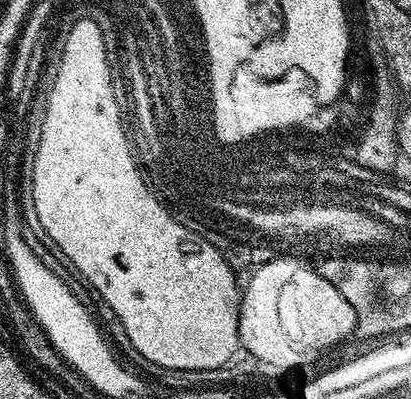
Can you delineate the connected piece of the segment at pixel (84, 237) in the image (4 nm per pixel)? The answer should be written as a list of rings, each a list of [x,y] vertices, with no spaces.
[[[80,19],[66,33],[66,49],[59,55],[55,69],[58,77],[54,81],[54,87],[50,89],[50,95],[42,114],[45,124],[38,128],[41,140],[38,144],[37,155],[33,159],[33,175],[30,190],[34,209],[36,210],[35,222],[44,230],[43,234],[58,245],[58,249],[67,257],[73,265],[75,274],[83,277],[85,284],[114,313],[118,313],[118,321],[122,321],[122,329],[126,329],[126,337],[146,357],[146,361],[153,368],[169,367],[172,371],[202,371],[198,373],[216,373],[221,367],[229,366],[233,362],[232,354],[240,347],[240,304],[242,302],[242,287],[236,284],[237,272],[233,266],[227,263],[227,254],[221,248],[216,247],[208,239],[189,234],[185,227],[179,226],[175,221],[170,221],[166,209],[150,193],[148,184],[139,176],[135,159],[131,153],[131,145],[128,144],[127,135],[123,131],[122,121],[119,119],[118,101],[114,97],[114,87],[110,79],[110,65],[106,61],[106,45],[103,44],[102,30],[93,20]]]

